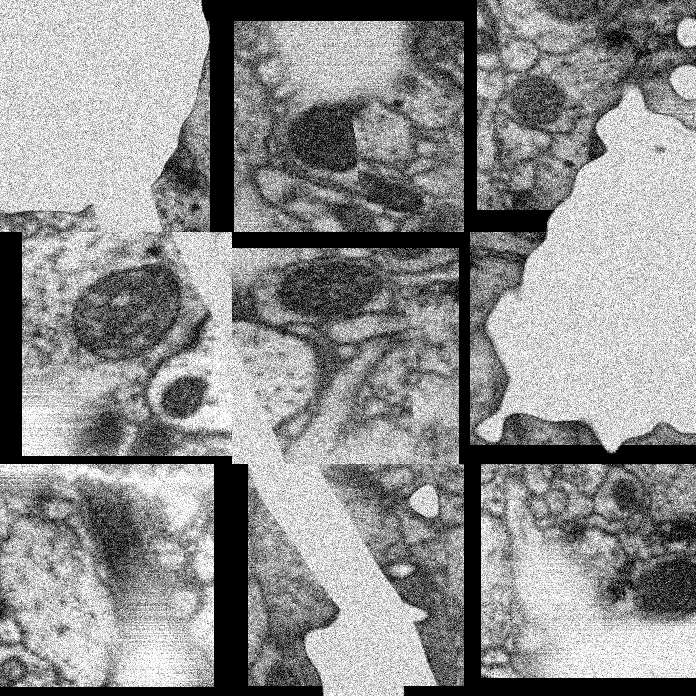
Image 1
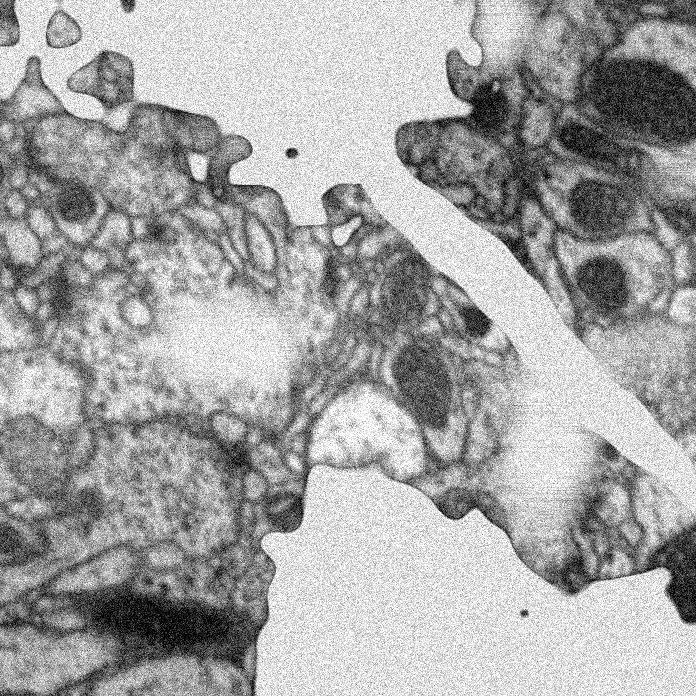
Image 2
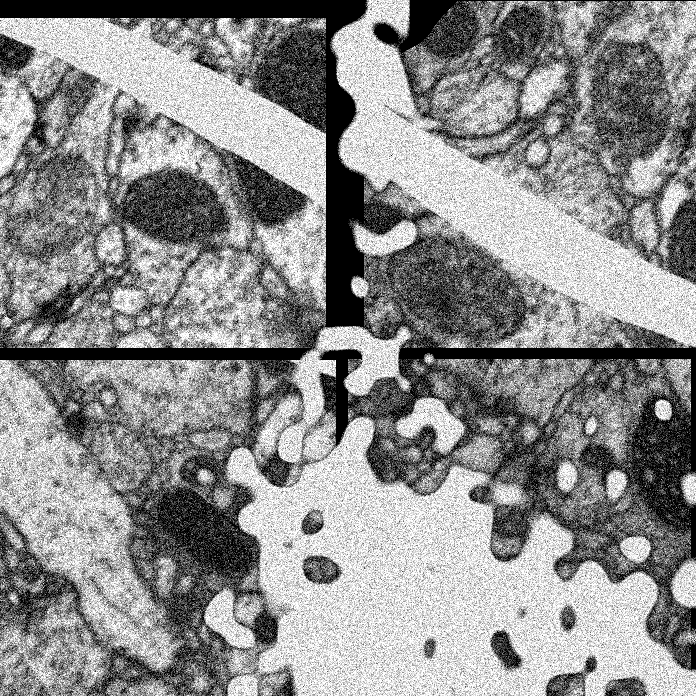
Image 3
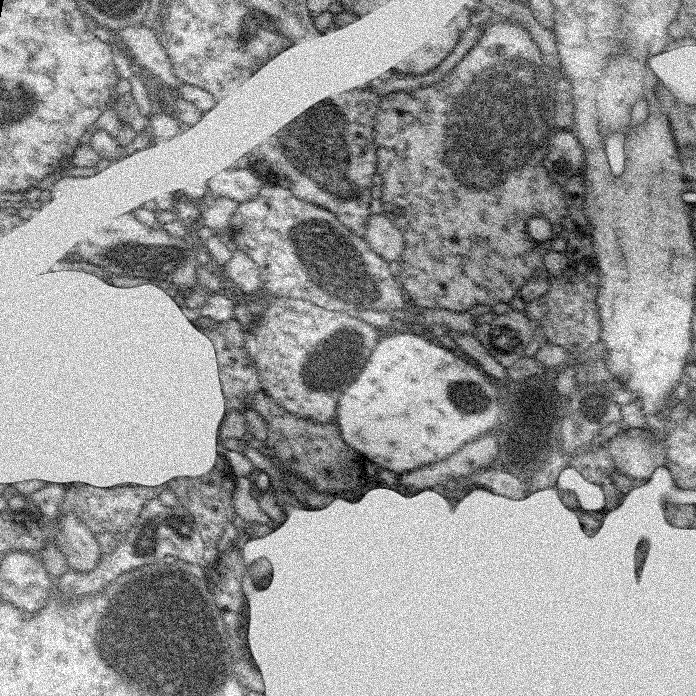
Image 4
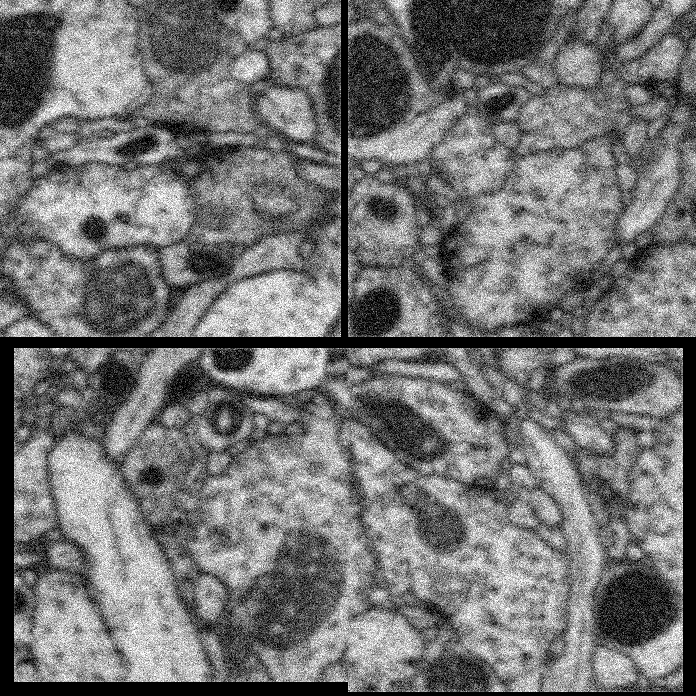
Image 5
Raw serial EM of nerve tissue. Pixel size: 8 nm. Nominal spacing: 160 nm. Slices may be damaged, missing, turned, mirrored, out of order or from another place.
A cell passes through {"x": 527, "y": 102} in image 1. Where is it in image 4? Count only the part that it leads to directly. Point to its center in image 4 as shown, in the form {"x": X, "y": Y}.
{"x": 102, "y": 509}

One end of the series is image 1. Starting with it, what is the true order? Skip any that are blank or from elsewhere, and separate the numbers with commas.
1, 2, 5, 4, 3

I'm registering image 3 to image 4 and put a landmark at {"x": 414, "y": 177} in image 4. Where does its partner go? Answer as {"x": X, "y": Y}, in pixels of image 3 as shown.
{"x": 583, "y": 211}

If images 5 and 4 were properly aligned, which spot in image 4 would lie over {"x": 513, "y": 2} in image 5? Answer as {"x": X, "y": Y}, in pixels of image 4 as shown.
{"x": 136, "y": 644}

